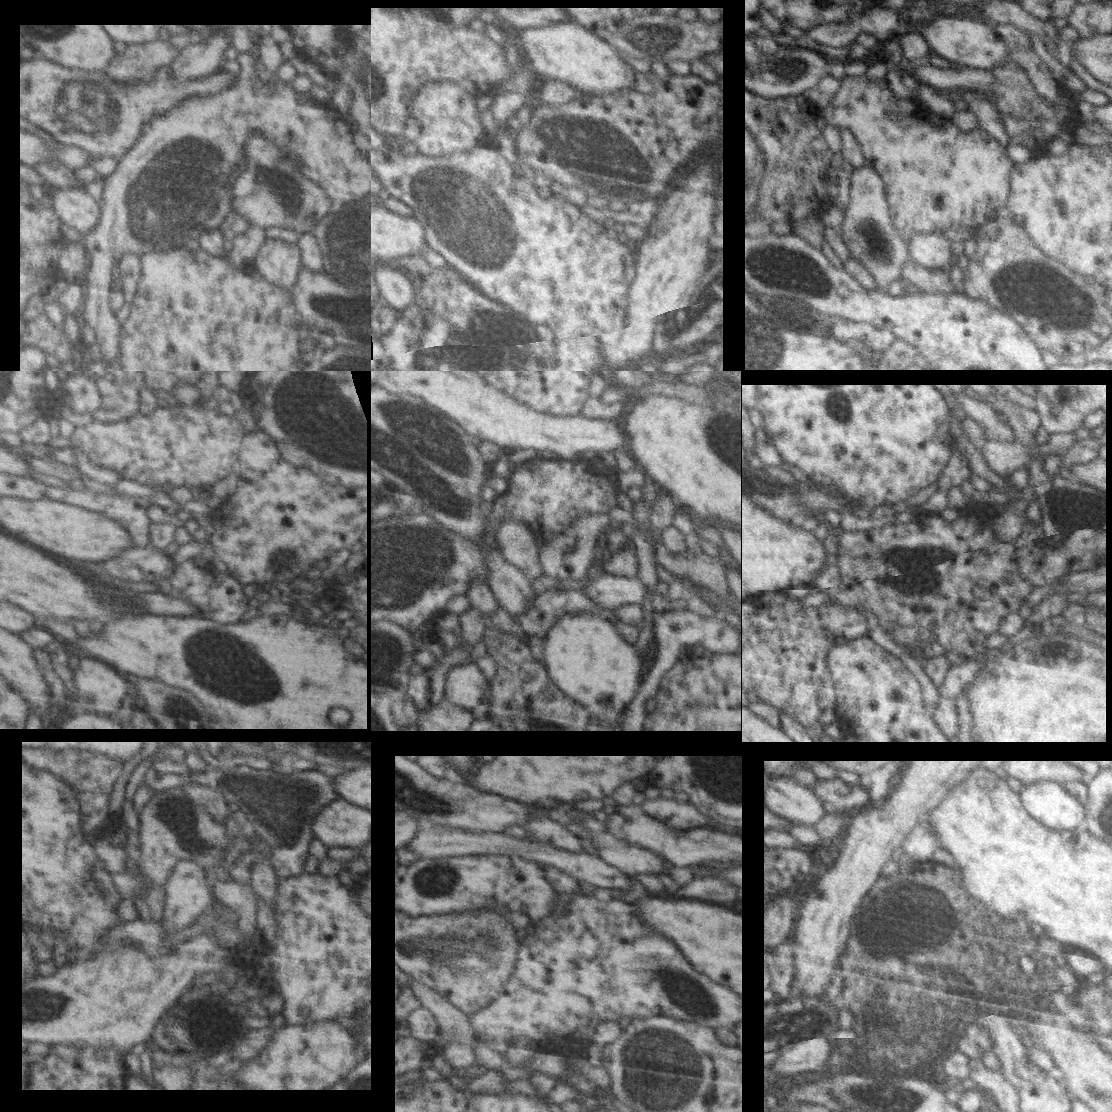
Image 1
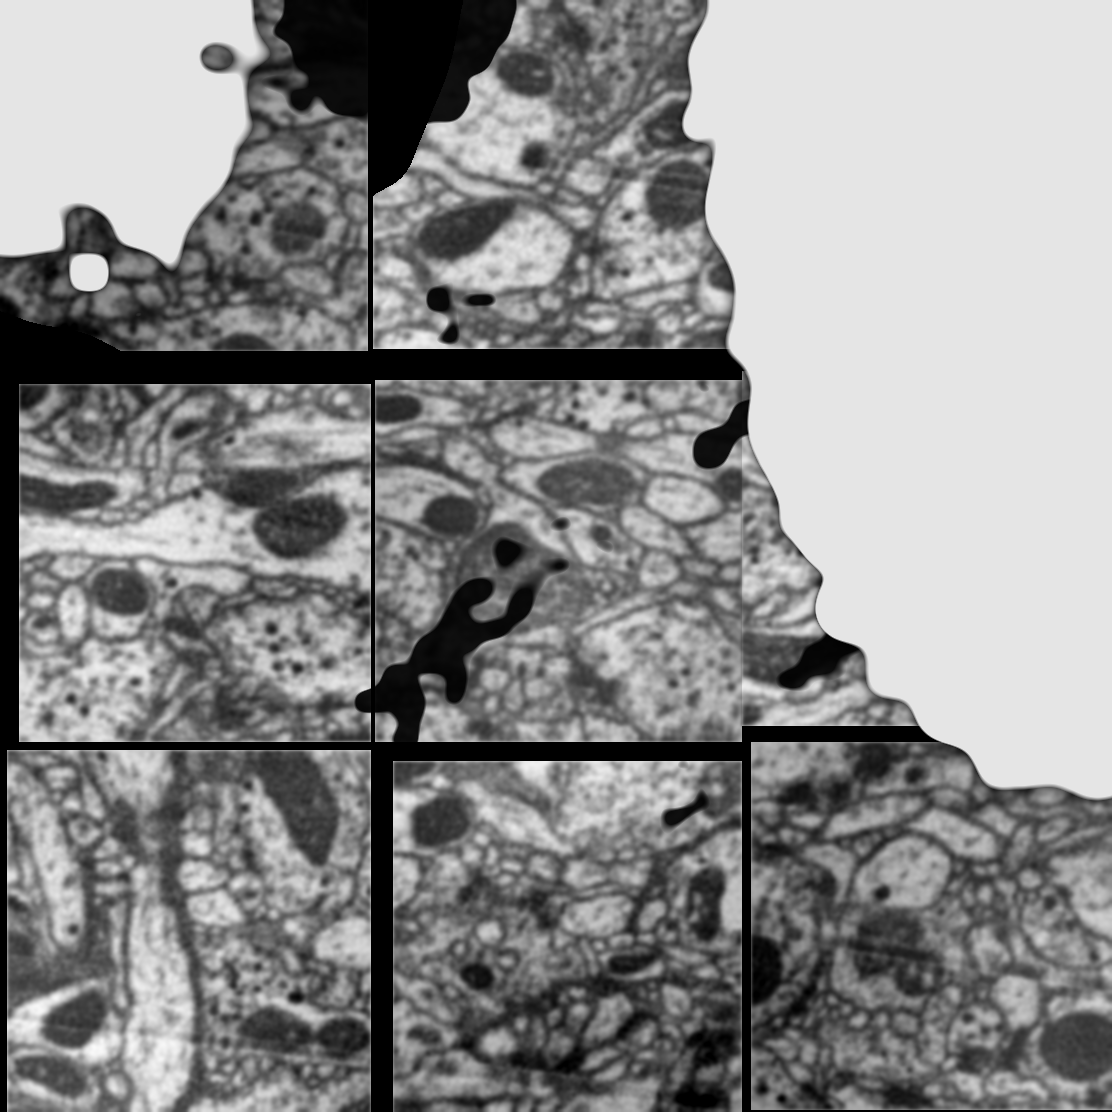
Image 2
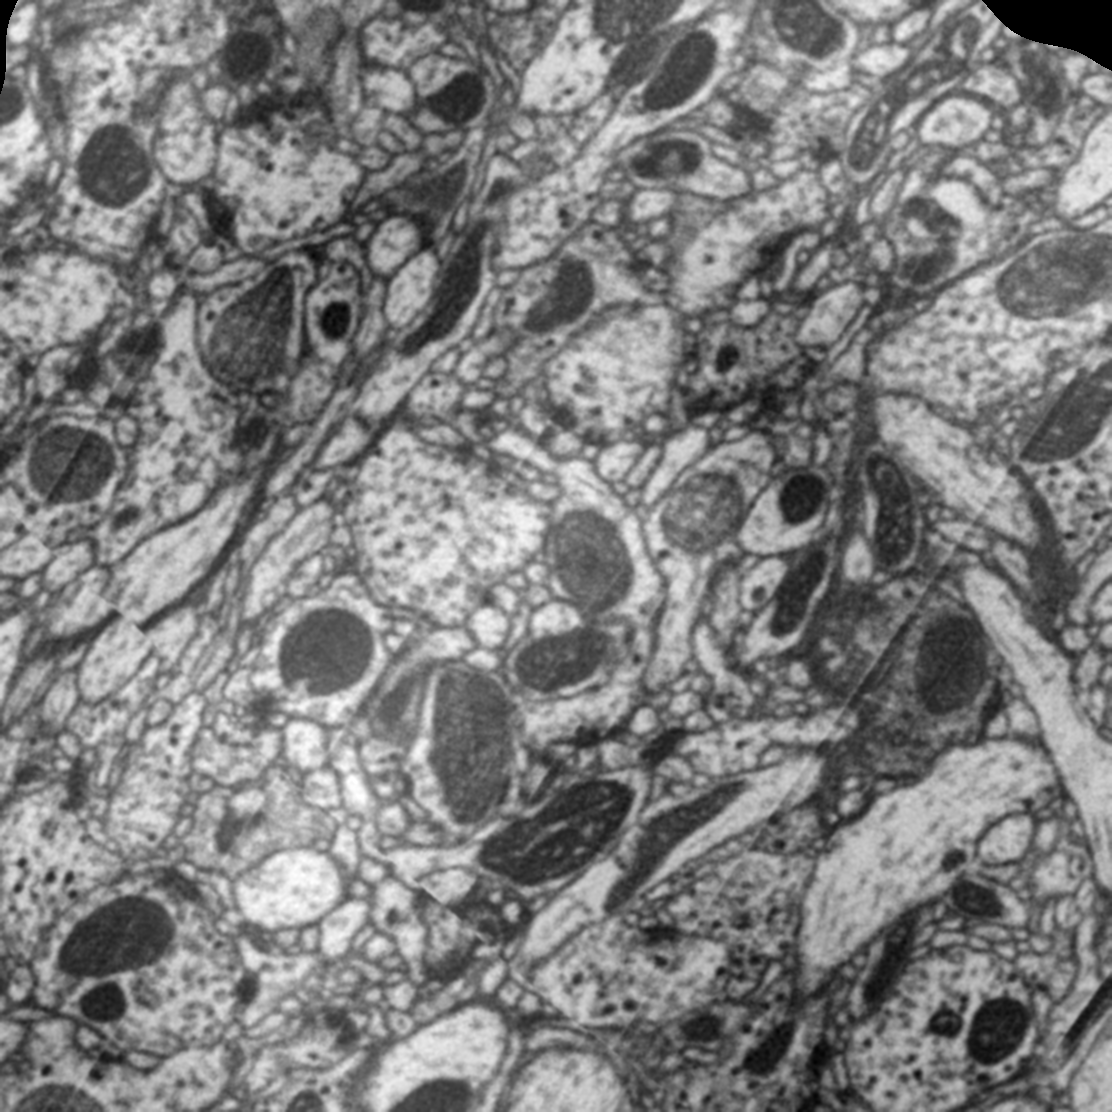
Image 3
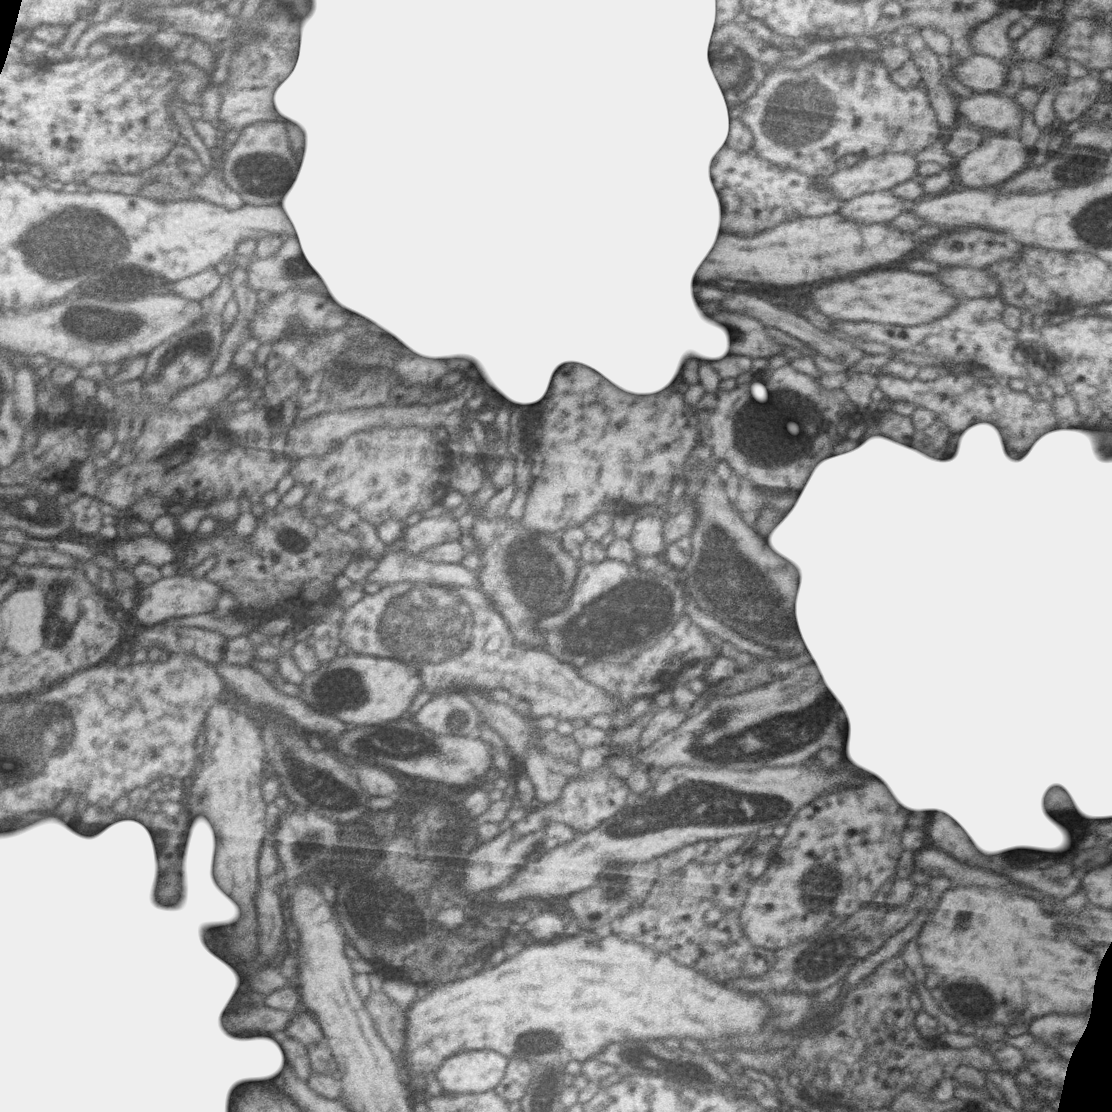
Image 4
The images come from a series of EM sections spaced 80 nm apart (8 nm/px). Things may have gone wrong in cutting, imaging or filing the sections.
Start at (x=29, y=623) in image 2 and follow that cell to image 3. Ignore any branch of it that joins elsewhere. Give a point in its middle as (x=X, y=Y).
(x=364, y=130)

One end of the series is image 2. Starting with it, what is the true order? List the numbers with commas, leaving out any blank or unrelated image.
2, 4, 3, 1

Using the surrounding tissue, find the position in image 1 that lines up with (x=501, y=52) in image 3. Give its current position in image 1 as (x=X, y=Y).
(x=112, y=793)

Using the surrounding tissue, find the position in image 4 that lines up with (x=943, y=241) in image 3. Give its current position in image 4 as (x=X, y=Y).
(x=65, y=634)

